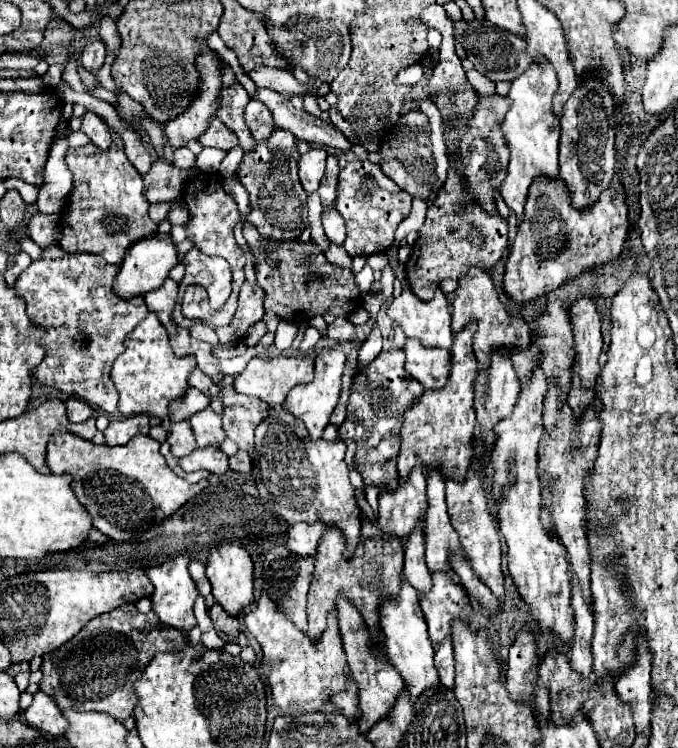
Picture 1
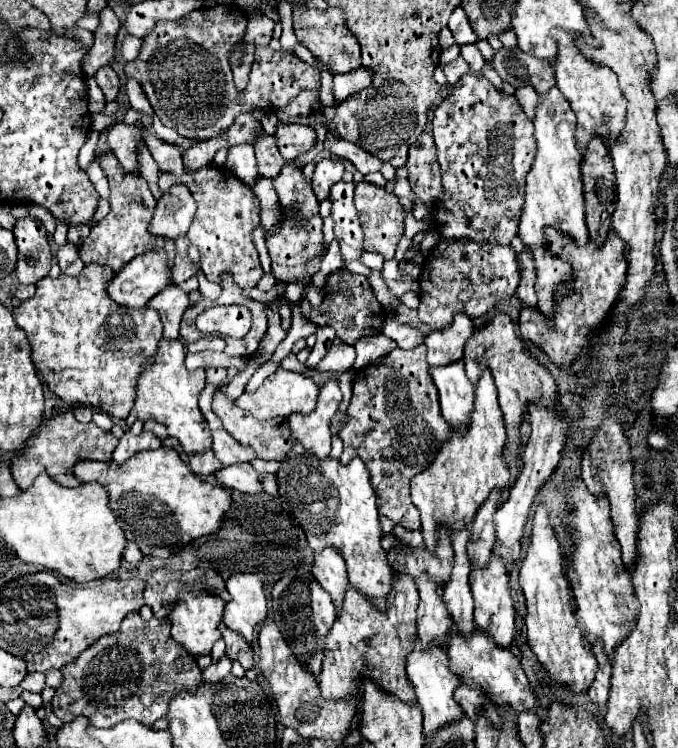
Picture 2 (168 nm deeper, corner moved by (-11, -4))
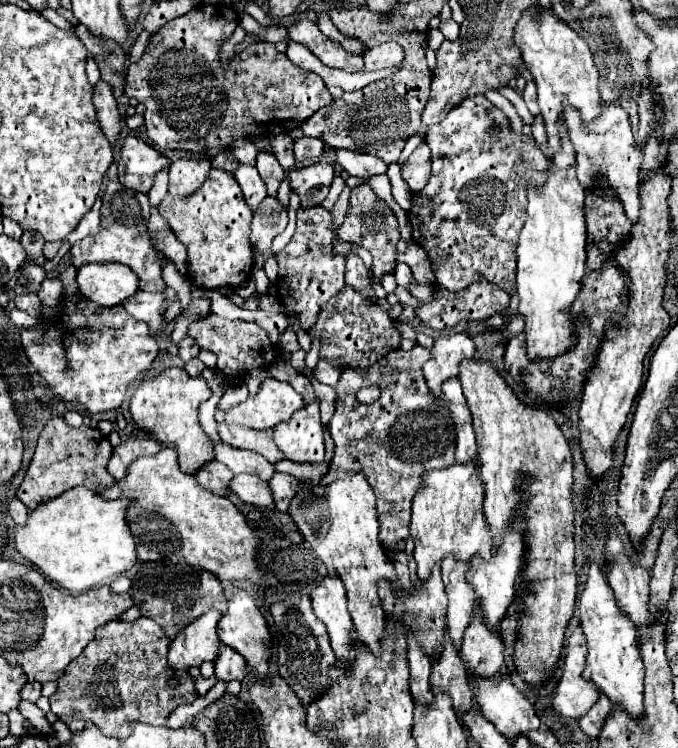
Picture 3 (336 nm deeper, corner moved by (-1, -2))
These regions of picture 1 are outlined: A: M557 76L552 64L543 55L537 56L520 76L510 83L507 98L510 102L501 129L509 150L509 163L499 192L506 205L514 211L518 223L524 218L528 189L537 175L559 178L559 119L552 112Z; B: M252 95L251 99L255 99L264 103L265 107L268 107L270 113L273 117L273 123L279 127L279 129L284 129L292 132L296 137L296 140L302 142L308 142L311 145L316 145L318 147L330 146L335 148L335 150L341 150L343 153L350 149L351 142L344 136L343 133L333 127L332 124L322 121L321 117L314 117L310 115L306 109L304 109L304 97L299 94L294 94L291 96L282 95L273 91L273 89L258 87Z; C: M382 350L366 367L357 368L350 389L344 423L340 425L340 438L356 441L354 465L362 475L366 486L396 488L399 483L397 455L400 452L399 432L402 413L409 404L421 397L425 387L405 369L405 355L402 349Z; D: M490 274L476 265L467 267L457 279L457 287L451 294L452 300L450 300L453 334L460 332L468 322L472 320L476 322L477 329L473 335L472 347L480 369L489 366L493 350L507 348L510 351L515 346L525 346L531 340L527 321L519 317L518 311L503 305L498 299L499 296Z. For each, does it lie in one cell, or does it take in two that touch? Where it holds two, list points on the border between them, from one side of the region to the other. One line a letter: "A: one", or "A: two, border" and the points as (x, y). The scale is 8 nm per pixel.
A: one
B: one
C: one
D: one

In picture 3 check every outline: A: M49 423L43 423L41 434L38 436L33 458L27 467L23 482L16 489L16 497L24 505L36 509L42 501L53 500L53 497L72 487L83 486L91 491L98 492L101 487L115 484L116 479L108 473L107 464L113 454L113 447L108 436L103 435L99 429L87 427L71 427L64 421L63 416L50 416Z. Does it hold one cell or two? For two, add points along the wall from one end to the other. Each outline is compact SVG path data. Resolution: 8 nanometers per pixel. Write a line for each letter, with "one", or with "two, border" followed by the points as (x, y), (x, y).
A: one

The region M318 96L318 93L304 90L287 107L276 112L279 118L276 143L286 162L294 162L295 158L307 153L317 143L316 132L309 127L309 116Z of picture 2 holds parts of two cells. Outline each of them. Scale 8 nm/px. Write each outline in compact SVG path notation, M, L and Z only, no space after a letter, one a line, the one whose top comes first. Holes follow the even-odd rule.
M308 90L301 92L298 98L289 103L287 107L276 112L279 122L288 126L292 124L309 126L309 116L312 112L311 107L314 101L319 99L318 96L318 93Z
M278 123L276 127L276 143L279 152L286 162L294 162L295 158L307 153L317 143L317 135L312 127Z

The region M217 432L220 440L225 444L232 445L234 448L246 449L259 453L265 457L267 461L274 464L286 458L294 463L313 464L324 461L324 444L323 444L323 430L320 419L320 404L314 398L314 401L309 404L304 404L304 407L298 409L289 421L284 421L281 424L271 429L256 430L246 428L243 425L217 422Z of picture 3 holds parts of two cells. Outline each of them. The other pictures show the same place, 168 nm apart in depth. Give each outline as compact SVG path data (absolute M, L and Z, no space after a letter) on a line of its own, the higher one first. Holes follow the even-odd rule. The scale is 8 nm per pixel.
M316 398L293 413L289 421L276 425L273 432L277 448L287 460L301 464L324 461L320 404Z
M223 421L217 422L217 432L225 444L259 453L271 464L284 458L284 454L275 443L273 428L256 430Z

